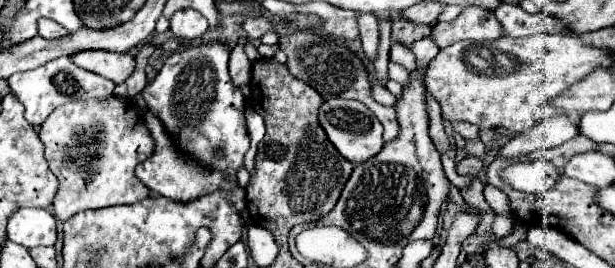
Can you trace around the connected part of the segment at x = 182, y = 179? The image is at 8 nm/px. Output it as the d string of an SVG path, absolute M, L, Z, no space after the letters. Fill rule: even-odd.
M149 111L143 113L143 121L145 121L147 129L149 129L153 141L155 141L155 149L153 149L153 155L147 161L143 161L135 167L135 177L141 183L145 183L149 187L149 191L153 191L157 195L163 195L163 197L169 197L173 201L183 201L185 203L185 201L197 199L205 193L211 193L211 191L223 187L223 189L227 189L235 207L245 207L245 191L241 191L239 185L223 181L223 177L219 173L209 173L199 163L195 163L191 157L185 157L181 151L177 151L175 145L169 139L169 135L165 133L163 125L159 123L159 119L155 119L155 115L151 115Z

